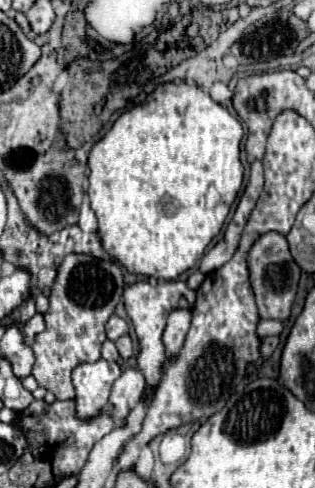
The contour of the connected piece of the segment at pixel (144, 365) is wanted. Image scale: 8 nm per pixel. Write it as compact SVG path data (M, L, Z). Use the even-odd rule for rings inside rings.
M141 280L133 286L127 286L125 292L123 292L123 302L125 302L125 310L131 318L131 322L135 324L135 334L139 338L139 358L137 358L137 370L145 376L145 392L143 392L143 398L147 392L155 390L163 372L165 372L165 364L167 364L167 352L165 352L165 346L163 346L163 340L161 340L161 334L165 330L165 324L167 324L167 316L171 314L171 310L177 308L177 302L179 298L188 298L190 304L194 304L196 301L196 292L189 289L187 284L183 280L171 280L171 282L163 282L163 284L157 284L157 286L151 286L149 282Z

